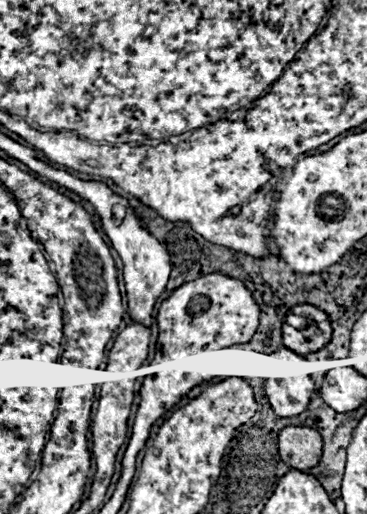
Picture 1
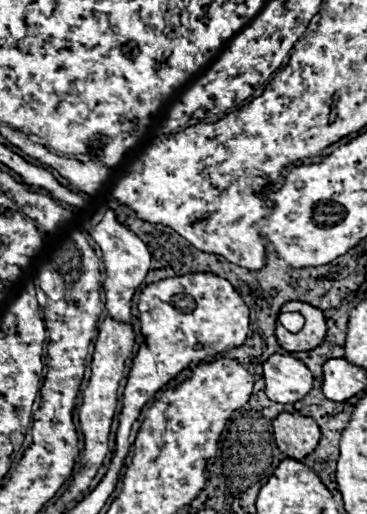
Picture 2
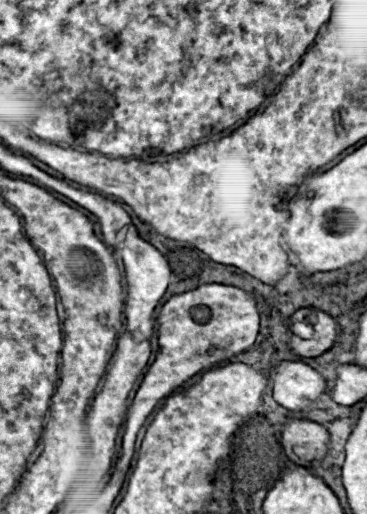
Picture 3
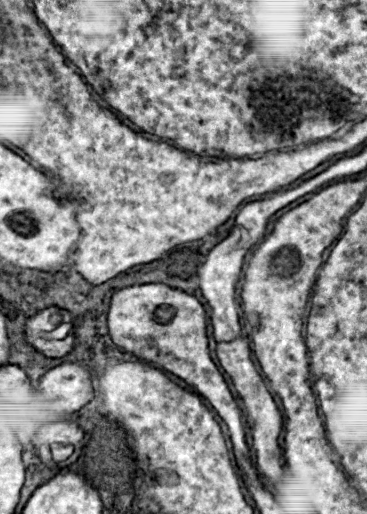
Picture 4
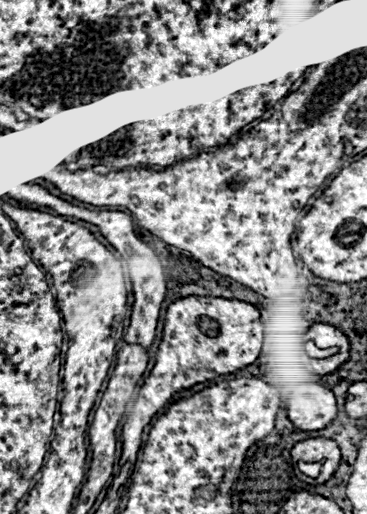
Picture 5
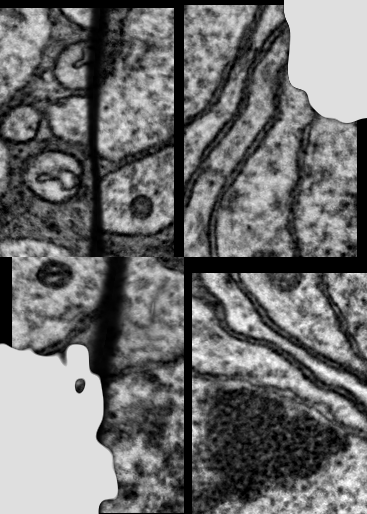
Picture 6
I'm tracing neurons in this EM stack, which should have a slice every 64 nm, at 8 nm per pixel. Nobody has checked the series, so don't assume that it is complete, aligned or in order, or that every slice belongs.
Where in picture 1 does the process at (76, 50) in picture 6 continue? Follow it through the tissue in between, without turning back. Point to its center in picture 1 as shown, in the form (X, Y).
(301, 448)

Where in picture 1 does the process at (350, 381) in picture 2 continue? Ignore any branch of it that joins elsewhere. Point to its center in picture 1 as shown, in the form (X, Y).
(344, 390)

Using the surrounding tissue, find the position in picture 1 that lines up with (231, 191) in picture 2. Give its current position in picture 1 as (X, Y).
(249, 188)

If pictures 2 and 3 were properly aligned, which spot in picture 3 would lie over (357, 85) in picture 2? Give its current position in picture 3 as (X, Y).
(366, 91)

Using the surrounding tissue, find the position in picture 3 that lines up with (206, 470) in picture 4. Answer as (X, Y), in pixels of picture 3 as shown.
(160, 470)

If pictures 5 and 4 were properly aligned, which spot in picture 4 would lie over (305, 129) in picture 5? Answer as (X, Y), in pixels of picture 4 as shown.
(65, 116)

